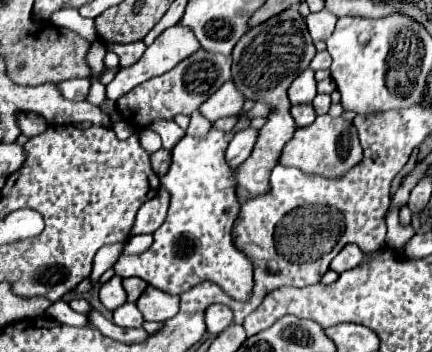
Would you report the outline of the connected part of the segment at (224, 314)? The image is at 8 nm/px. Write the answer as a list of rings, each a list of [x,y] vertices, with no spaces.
[[[211,305],[205,311],[205,327],[209,335],[217,335],[233,323],[233,313],[225,305]]]

